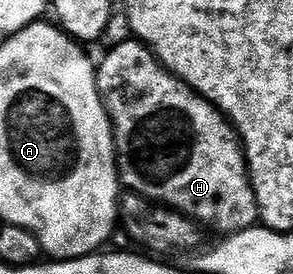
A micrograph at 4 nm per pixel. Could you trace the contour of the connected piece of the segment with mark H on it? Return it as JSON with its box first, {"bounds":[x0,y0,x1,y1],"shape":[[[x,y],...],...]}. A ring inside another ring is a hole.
{"bounds":[96,38,259,234],"shape":[[[127,38],[122,40],[106,57],[96,64],[96,79],[98,89],[102,95],[102,101],[108,114],[110,122],[114,127],[114,154],[118,157],[118,179],[123,189],[131,192],[138,192],[146,196],[149,200],[156,200],[159,204],[167,204],[169,208],[175,208],[178,212],[183,212],[191,220],[197,222],[203,229],[215,228],[218,234],[233,234],[253,228],[259,223],[258,207],[256,206],[256,194],[250,185],[250,171],[246,168],[246,155],[242,152],[242,142],[234,127],[218,109],[213,108],[211,104],[196,90],[188,87],[180,77],[169,72],[157,58],[151,48],[146,47],[141,40]]]}

